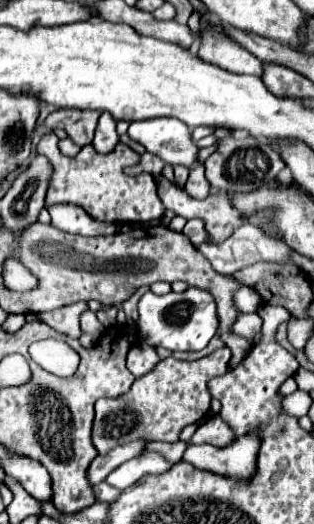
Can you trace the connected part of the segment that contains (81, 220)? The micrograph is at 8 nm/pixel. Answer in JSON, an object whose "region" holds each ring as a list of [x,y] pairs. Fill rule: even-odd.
{"region":[[[54,205],[48,209],[50,211],[50,225],[54,225],[60,231],[74,233],[74,235],[84,235],[84,237],[96,237],[96,235],[112,235],[116,231],[114,223],[102,223],[94,221],[84,209],[78,205]]]}

